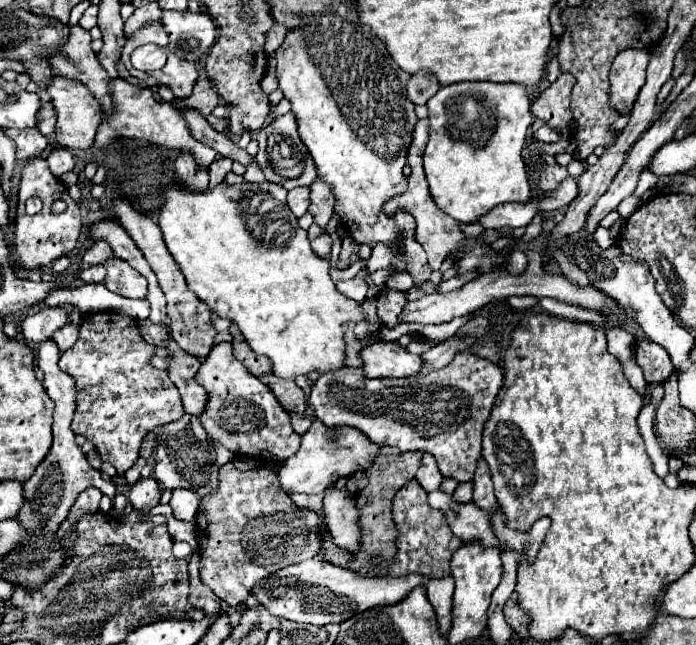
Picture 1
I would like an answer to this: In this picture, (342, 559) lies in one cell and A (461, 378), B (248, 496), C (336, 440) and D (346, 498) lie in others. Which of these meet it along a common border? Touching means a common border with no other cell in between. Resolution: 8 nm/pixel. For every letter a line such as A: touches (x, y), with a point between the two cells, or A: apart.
A: touches (399, 450)
B: touches (317, 524)
C: touches (306, 494)
D: touches (331, 532)

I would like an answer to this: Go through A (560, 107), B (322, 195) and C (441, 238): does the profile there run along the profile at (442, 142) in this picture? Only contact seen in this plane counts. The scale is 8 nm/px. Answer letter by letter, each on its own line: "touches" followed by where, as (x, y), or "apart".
A: touches (530, 109)
B: apart
C: touches (427, 180)

